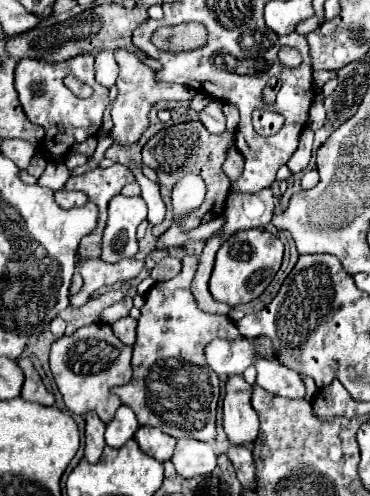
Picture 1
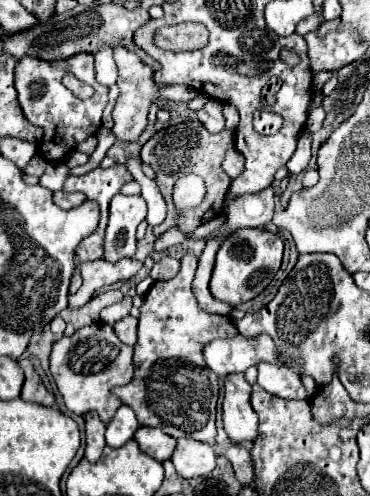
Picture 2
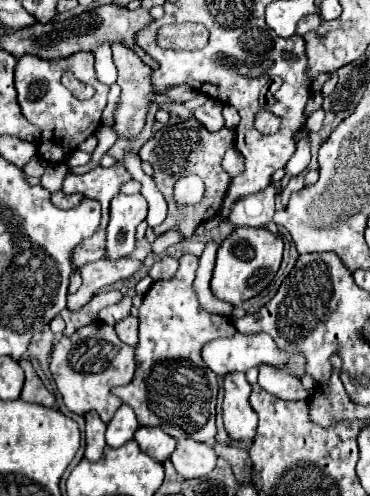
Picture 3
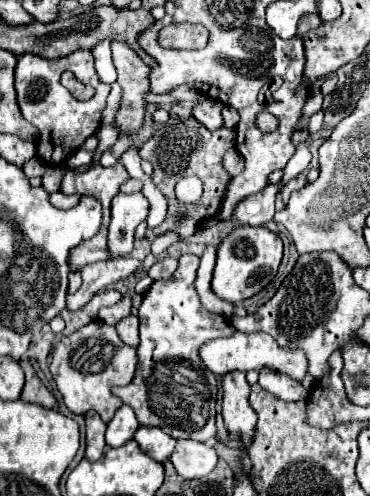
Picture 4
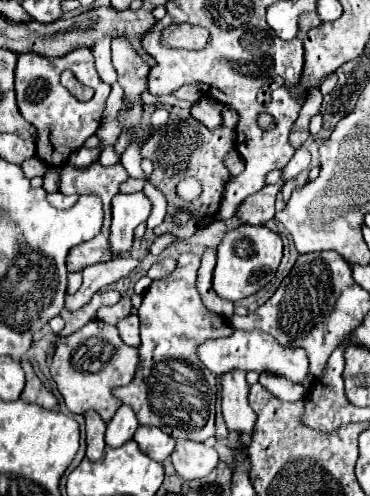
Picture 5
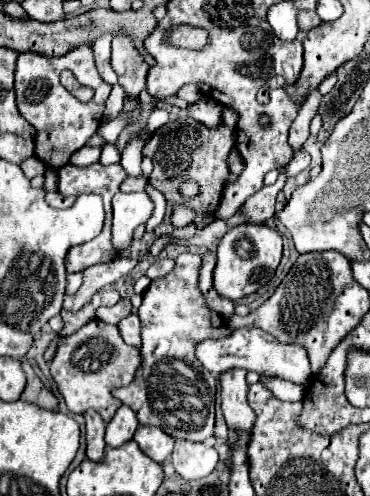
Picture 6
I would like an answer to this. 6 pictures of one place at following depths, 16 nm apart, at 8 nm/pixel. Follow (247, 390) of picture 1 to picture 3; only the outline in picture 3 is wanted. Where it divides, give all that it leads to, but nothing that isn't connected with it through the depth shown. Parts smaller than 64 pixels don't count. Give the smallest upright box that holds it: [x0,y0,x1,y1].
[224,372,258,442]

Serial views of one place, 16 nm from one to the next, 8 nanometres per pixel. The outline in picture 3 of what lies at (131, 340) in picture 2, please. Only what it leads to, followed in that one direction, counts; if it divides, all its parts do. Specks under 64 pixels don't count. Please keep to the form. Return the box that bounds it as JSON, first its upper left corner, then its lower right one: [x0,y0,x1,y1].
[114,316,138,346]

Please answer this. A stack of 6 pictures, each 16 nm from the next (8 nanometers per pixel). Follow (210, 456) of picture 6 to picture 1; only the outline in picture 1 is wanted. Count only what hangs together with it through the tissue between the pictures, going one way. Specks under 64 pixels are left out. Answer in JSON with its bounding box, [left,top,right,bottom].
[172,438,216,478]

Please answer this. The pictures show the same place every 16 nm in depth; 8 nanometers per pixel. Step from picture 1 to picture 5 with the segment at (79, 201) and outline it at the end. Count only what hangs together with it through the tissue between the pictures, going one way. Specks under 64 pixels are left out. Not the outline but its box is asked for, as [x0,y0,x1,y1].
[48,192,78,208]

